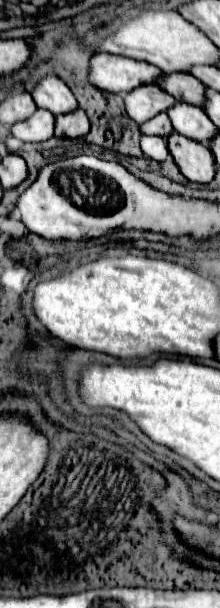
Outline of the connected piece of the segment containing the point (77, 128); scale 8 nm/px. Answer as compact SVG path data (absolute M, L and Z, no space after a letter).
M82 108L72 110L72 114L62 114L56 116L56 136L66 136L66 138L76 138L76 136L84 136L90 130L90 122L88 116Z

